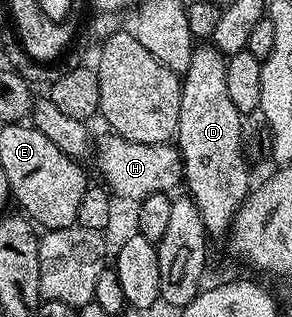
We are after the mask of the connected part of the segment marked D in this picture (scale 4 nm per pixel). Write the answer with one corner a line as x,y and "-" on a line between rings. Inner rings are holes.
199,46
191,53
189,70
182,73
181,110
177,147
183,159
186,195
201,210
208,237
226,237
237,210
247,198
253,181
243,157
244,117
229,98
225,83
227,57
214,46

